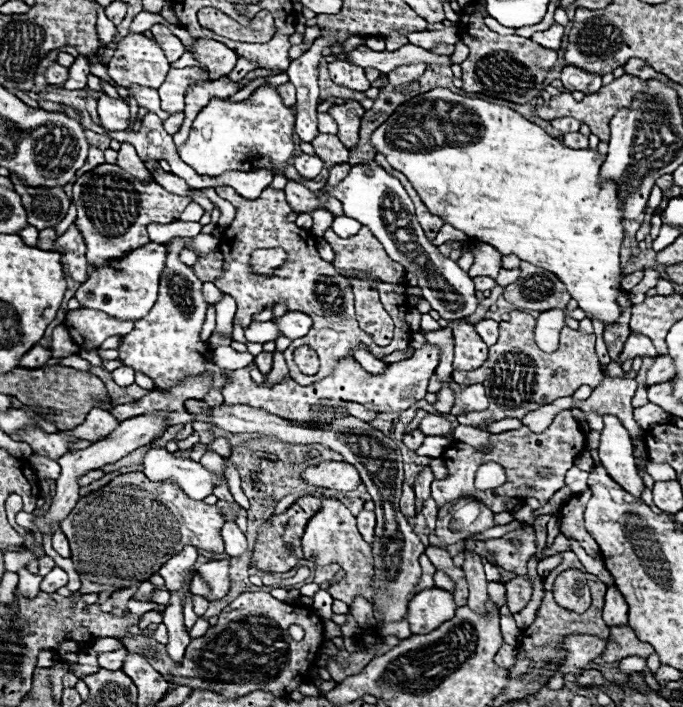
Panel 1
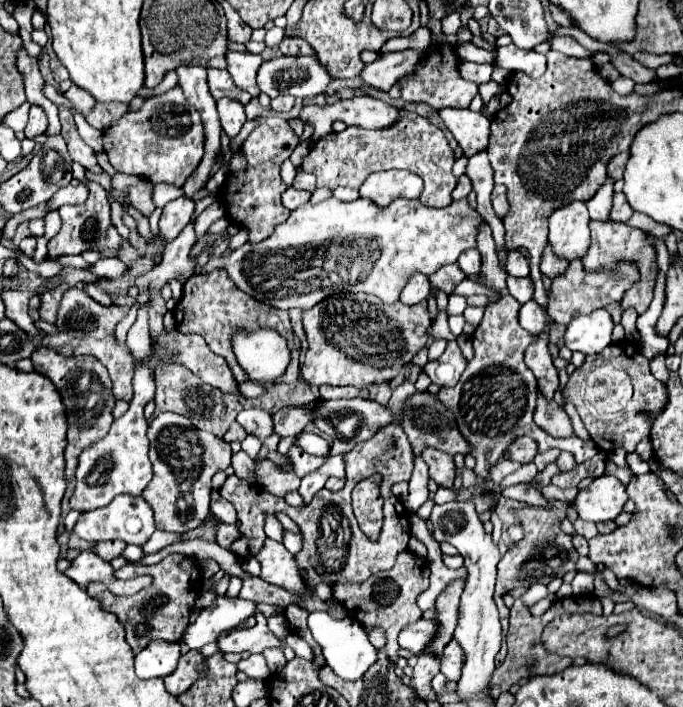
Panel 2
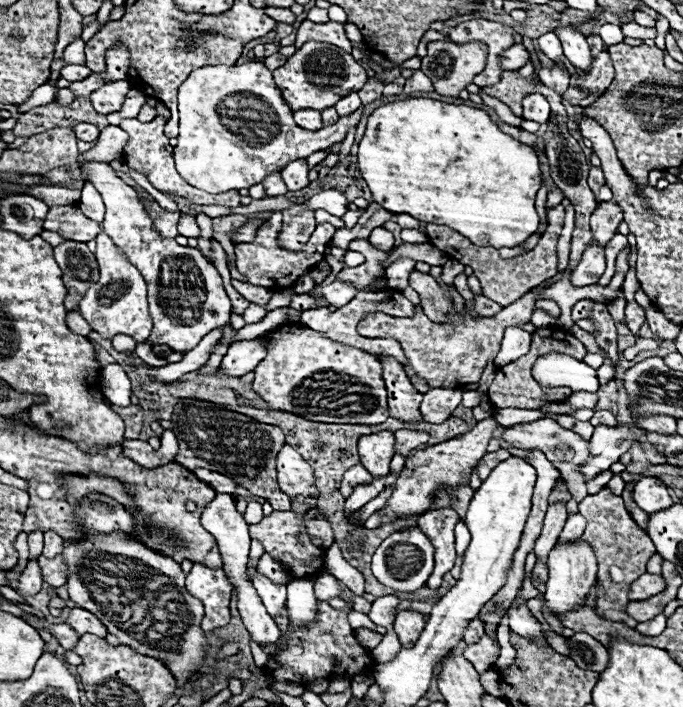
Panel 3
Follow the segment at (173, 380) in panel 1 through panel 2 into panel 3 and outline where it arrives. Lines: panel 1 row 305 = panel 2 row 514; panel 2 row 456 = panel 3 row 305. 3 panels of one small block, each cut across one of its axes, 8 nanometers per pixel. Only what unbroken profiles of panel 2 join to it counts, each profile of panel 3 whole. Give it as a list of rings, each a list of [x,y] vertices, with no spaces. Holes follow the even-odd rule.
[[[85,161],[81,166],[89,182],[104,198],[104,232],[114,240],[116,246],[120,246],[128,254],[128,260],[142,272],[148,284],[148,300],[154,328],[146,342],[150,346],[168,346],[176,352],[188,352],[210,330],[228,324],[232,312],[230,298],[222,286],[218,270],[202,256],[202,252],[198,248],[180,246],[176,240],[160,236],[138,194],[130,186],[126,186],[108,164]]]

